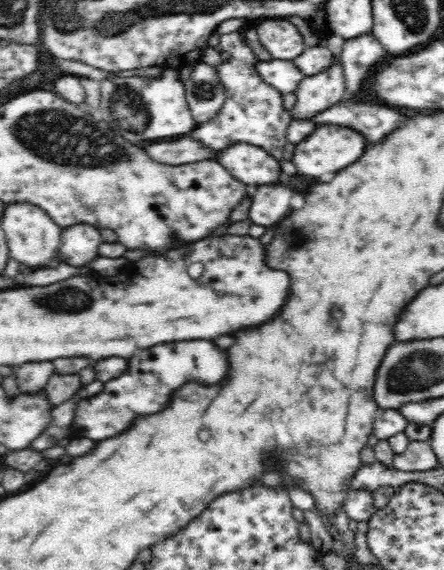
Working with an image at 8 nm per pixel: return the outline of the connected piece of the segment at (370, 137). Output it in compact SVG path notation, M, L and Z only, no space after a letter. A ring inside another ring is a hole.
M342 100L337 108L330 108L326 112L318 113L311 121L320 125L338 125L358 130L368 142L378 142L386 134L394 132L402 120L392 108L364 104L360 101Z

